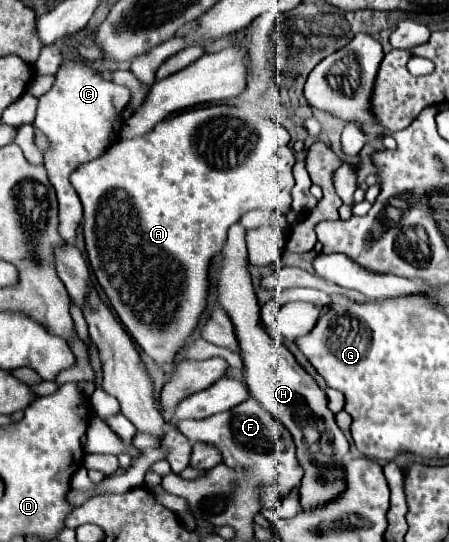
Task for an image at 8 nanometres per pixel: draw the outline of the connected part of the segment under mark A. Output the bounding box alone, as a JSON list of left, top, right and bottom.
[71,105,295,365]

